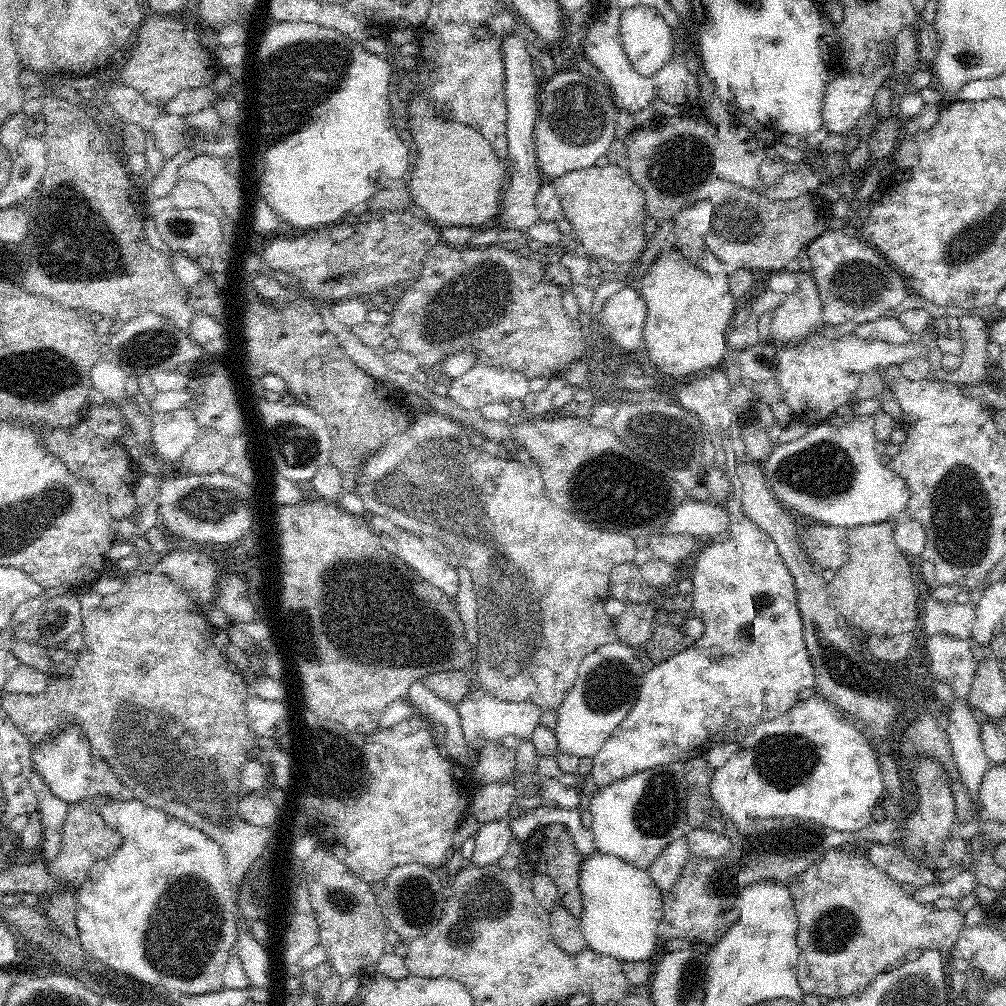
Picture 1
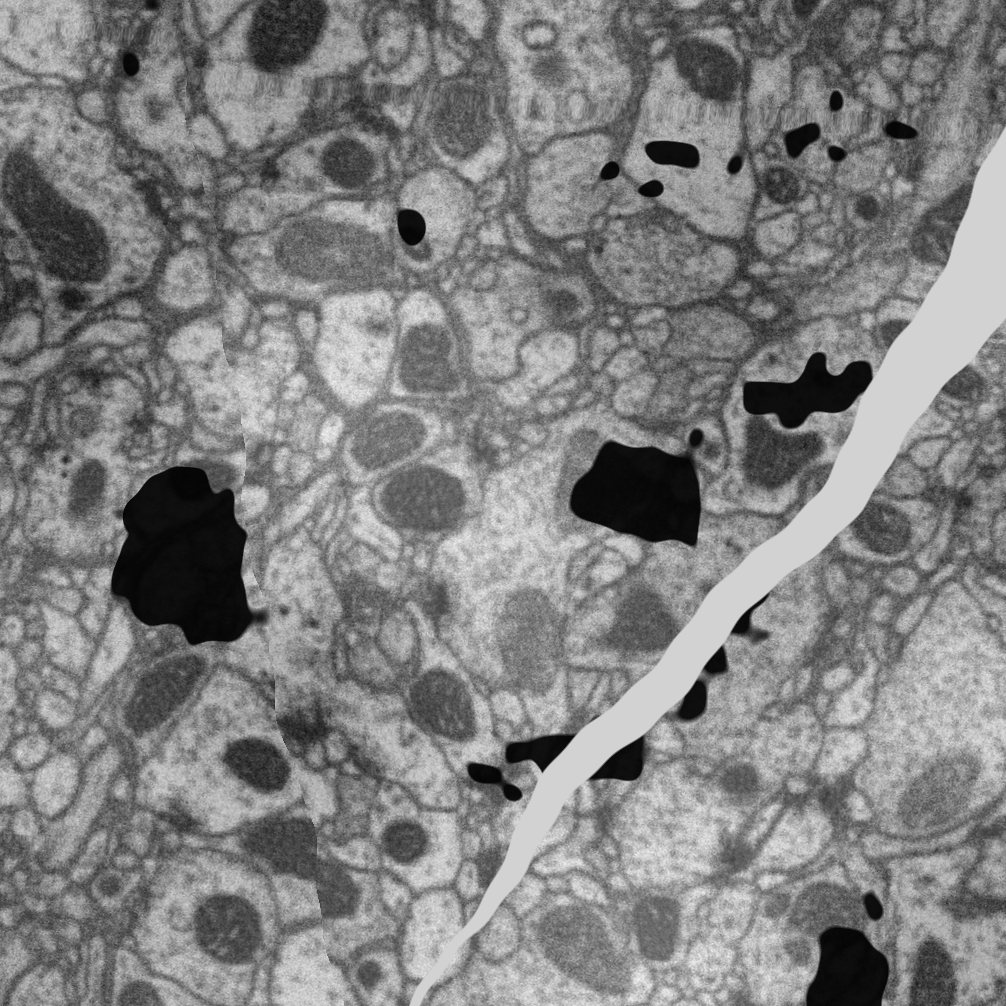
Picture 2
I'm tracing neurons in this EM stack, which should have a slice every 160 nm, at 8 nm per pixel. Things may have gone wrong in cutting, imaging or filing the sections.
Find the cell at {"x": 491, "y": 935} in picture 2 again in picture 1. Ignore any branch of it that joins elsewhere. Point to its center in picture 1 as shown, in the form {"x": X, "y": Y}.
{"x": 567, "y": 933}

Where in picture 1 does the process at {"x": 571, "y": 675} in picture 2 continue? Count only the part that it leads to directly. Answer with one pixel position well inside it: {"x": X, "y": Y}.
{"x": 451, "y": 686}

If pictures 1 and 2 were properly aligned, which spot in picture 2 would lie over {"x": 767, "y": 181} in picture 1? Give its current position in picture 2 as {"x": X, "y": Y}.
{"x": 268, "y": 214}

